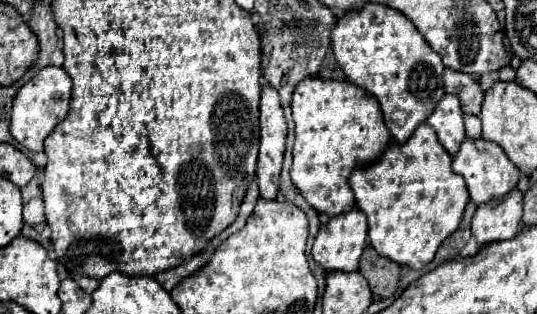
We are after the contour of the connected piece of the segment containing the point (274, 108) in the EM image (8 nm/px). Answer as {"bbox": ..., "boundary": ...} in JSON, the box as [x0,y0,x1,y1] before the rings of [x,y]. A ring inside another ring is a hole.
{"bbox":[257,83,287,199],"boundary":[[[265,83],[261,89],[261,149],[257,159],[257,183],[259,193],[265,199],[275,199],[279,189],[279,173],[285,151],[287,125],[283,119],[283,109],[279,103],[279,93],[273,85]]]}

